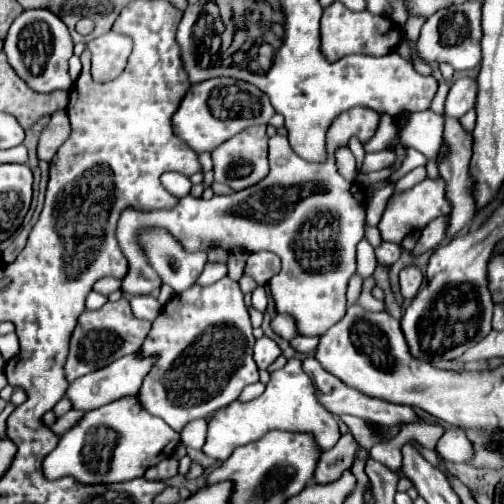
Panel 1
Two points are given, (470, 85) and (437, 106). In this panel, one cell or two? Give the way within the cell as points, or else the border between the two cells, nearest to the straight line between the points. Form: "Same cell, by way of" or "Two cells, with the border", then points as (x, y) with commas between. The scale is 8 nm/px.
Two cells, with the border (444, 113), (444, 105), (447, 100), (447, 94), (449, 94), (449, 90), (451, 90), (451, 83)

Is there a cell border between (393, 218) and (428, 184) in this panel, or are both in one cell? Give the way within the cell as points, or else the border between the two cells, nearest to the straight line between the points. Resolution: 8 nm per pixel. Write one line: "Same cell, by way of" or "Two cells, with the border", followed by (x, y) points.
Same cell, by way of (412, 205)

